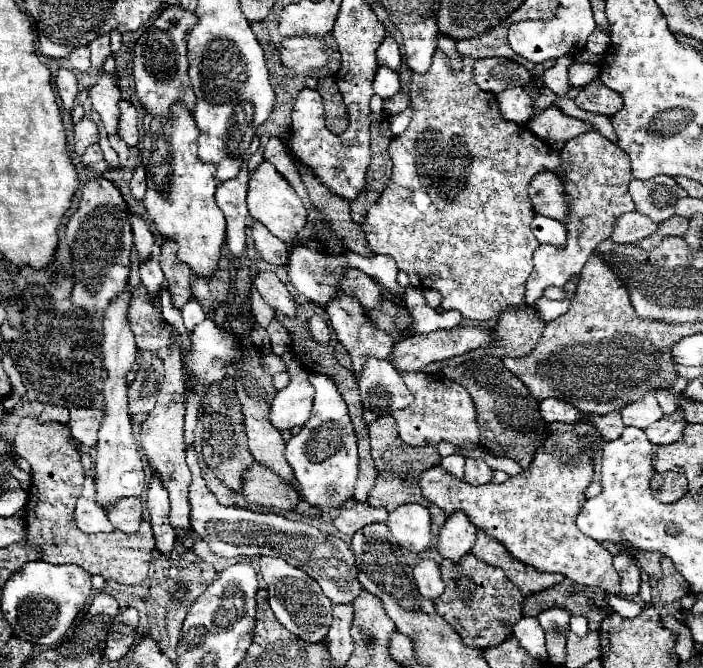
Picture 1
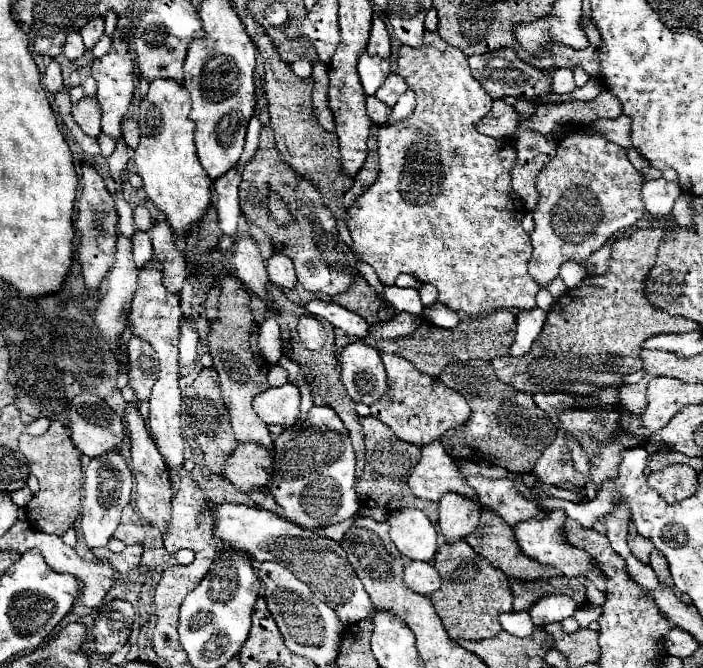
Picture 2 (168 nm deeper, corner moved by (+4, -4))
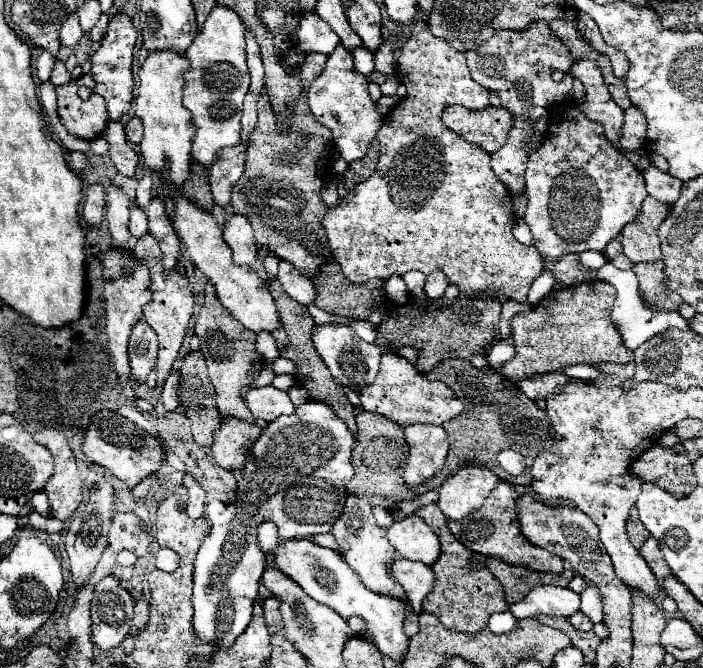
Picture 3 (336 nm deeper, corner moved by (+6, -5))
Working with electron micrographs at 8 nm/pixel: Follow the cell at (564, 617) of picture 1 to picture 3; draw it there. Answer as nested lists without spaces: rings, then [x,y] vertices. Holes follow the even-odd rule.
[[[538,586],[522,602],[508,606],[508,610],[518,618],[546,616],[572,616],[580,610],[580,596],[570,588],[562,586]]]

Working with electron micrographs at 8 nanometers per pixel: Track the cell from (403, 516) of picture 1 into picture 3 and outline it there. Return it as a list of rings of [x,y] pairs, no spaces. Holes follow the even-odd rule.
[[[416,514],[404,520],[396,520],[388,528],[388,540],[396,548],[396,552],[408,560],[418,560],[432,566],[440,556],[438,536]]]

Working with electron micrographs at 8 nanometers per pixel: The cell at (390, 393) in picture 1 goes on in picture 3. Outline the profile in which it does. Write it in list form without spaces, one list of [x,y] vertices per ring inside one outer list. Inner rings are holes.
[[[318,324],[314,330],[314,348],[326,362],[330,374],[334,376],[340,386],[354,388],[354,386],[368,386],[370,382],[376,380],[378,368],[380,368],[380,356],[382,350],[376,344],[368,344],[356,336],[356,332],[344,324]]]

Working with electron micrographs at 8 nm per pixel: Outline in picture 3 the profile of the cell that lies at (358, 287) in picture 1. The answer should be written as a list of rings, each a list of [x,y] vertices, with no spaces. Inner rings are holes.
[[[318,52],[306,54],[304,66],[298,70],[304,90],[292,108],[290,130],[286,134],[282,134],[276,126],[268,96],[260,96],[258,126],[248,142],[244,174],[232,188],[230,200],[234,212],[250,220],[256,242],[268,246],[280,260],[290,262],[306,278],[318,276],[326,260],[332,258],[328,236],[322,226],[328,206],[324,204],[320,190],[324,184],[322,170],[334,144],[332,132],[312,116],[306,98],[306,88],[310,88],[312,82],[322,74],[326,58],[326,54]]]

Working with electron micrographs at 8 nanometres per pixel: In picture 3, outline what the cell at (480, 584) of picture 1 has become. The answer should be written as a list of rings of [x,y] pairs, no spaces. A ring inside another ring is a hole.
[[[428,504],[416,510],[416,516],[424,518],[424,522],[436,532],[442,544],[442,552],[438,560],[432,564],[432,570],[436,574],[434,590],[424,598],[422,608],[428,614],[434,614],[446,628],[464,632],[464,634],[478,634],[488,628],[488,618],[494,612],[504,612],[508,608],[508,602],[504,600],[502,584],[492,576],[492,572],[486,566],[486,556],[480,556],[472,550],[468,550],[464,544],[460,544],[452,532],[448,530],[446,518],[440,512],[436,504]]]

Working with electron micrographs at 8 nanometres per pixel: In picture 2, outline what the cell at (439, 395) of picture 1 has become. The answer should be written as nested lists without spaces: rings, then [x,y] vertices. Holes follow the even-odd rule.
[[[384,353],[382,361],[386,367],[388,393],[378,403],[370,405],[370,415],[382,419],[400,439],[422,447],[422,443],[440,439],[448,429],[456,429],[468,419],[468,401],[458,391],[448,389],[440,379],[422,375],[410,361],[402,359],[400,355]]]

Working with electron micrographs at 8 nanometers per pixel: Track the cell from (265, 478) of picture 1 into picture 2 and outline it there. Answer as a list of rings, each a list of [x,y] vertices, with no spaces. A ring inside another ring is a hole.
[[[238,443],[224,463],[224,477],[242,493],[266,487],[270,481],[272,453],[258,443]]]

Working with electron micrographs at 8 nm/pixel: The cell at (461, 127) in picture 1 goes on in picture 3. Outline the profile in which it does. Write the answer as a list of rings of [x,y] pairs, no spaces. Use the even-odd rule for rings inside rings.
[[[424,20],[414,22],[410,38],[402,44],[396,72],[400,82],[408,88],[408,94],[390,110],[378,130],[378,168],[368,180],[340,198],[338,206],[330,208],[326,220],[322,220],[334,258],[354,284],[372,278],[388,280],[392,274],[402,276],[410,270],[420,270],[424,274],[442,272],[448,284],[456,286],[462,296],[478,298],[478,294],[490,292],[506,296],[508,300],[526,302],[532,282],[544,270],[544,262],[534,246],[520,244],[514,238],[512,196],[492,172],[490,154],[442,124],[444,108],[454,105],[472,110],[488,108],[490,92],[472,80],[464,54],[454,50],[446,40],[432,36]]]

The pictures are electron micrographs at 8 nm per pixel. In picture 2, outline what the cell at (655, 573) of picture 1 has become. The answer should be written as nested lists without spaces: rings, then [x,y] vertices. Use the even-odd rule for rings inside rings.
[[[630,525],[630,531],[628,531],[628,547],[642,563],[648,563],[648,557],[654,549],[654,545],[648,539],[644,539],[642,535],[638,535],[638,531],[634,531],[634,525]]]

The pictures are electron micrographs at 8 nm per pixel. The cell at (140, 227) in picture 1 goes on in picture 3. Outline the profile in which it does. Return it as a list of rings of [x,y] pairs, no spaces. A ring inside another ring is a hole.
[[[146,174],[140,182],[138,182],[138,190],[136,190],[136,206],[140,206],[142,210],[148,208],[152,200],[152,176]]]

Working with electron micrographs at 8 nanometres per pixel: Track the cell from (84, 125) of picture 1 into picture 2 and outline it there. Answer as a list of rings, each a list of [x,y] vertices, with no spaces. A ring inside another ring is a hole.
[[[84,95],[78,103],[72,103],[72,117],[74,117],[74,121],[80,125],[80,129],[86,135],[90,135],[90,137],[98,137],[100,135],[102,109],[98,107],[98,99],[96,97]]]

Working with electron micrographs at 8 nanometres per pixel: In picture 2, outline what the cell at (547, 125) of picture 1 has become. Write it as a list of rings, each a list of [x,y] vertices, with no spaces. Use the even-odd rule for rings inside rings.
[[[622,115],[618,119],[600,119],[598,123],[592,123],[590,127],[594,127],[594,131],[600,131],[600,135],[604,135],[608,141],[614,141],[618,145],[622,145],[624,149],[630,149],[630,117]]]

